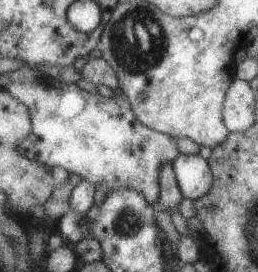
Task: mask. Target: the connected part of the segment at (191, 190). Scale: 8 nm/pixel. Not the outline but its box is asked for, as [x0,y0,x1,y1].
[172,154,213,201]

